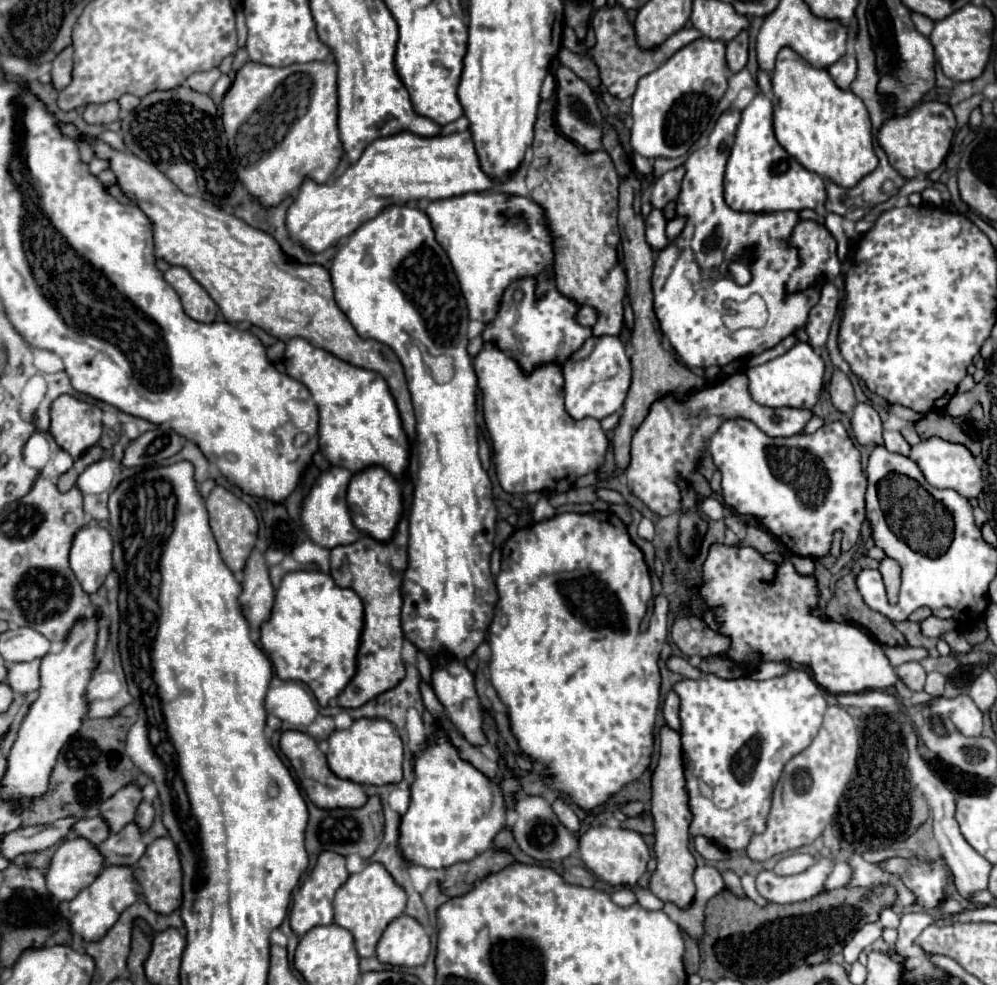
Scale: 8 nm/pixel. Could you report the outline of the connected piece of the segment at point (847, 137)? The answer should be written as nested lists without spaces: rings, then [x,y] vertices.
[[[784,47],[778,53],[772,73],[772,91],[776,139],[808,171],[828,177],[840,187],[854,187],[858,179],[878,167],[870,119],[862,99],[838,89],[826,69],[812,67],[790,47]]]

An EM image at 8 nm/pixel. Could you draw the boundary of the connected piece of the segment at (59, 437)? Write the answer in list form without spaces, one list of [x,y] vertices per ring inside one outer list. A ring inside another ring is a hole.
[[[60,395],[52,403],[50,433],[64,451],[78,459],[88,447],[100,441],[102,411],[72,395]]]

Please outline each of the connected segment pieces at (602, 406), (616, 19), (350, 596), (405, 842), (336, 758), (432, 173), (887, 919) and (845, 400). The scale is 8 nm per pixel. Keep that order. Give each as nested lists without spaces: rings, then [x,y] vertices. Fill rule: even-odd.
[[[602,335],[602,337],[590,337],[586,343],[564,363],[564,395],[566,395],[566,411],[572,419],[604,419],[616,411],[622,409],[630,379],[632,379],[632,367],[630,359],[626,355],[624,343],[618,337]]]
[[[616,5],[614,9],[600,9],[594,19],[592,19],[592,27],[596,33],[596,45],[594,49],[590,49],[590,57],[596,61],[598,69],[600,69],[600,79],[604,83],[604,87],[608,89],[610,95],[618,97],[618,99],[628,99],[634,95],[636,91],[636,83],[640,77],[648,75],[650,71],[656,71],[670,55],[674,55],[674,51],[682,49],[684,45],[692,43],[694,39],[700,39],[702,33],[698,29],[682,29],[678,33],[674,33],[670,39],[666,39],[662,45],[658,45],[656,49],[644,51],[636,45],[634,39],[634,27],[632,23],[626,19],[626,11]]]
[[[294,571],[284,575],[276,591],[272,615],[260,627],[260,643],[280,679],[306,683],[318,703],[326,707],[356,673],[362,625],[364,605],[352,589],[338,587],[322,571]]]
[[[436,729],[436,743],[430,743],[420,753],[420,757],[416,759],[414,771],[418,777],[410,787],[412,801],[400,823],[398,849],[400,849],[402,859],[414,865],[422,865],[426,869],[448,869],[450,865],[458,861],[472,861],[474,857],[484,853],[492,845],[492,839],[502,829],[504,819],[506,819],[504,795],[502,795],[500,785],[484,777],[470,763],[462,761],[458,757],[458,751],[450,745],[448,735],[442,729]]]
[[[356,719],[350,729],[334,731],[328,739],[328,765],[342,777],[360,785],[388,785],[402,781],[402,739],[390,721]]]
[[[470,131],[452,133],[452,135],[438,135],[438,137],[420,137],[414,133],[396,133],[390,137],[382,137],[372,141],[362,157],[352,163],[346,171],[332,179],[332,183],[316,183],[312,179],[304,179],[298,189],[298,197],[288,207],[286,213],[286,229],[294,243],[300,243],[310,253],[322,253],[328,247],[336,245],[340,239],[354,233],[362,223],[374,219],[384,207],[394,203],[408,203],[420,199],[448,199],[458,197],[472,191],[484,191],[494,187],[494,181],[480,169],[476,149],[470,137]]]
[[[884,909],[880,919],[878,919],[880,927],[892,927],[892,929],[896,929],[898,923],[900,923],[900,915],[894,909]]]
[[[836,369],[832,373],[832,381],[830,381],[830,397],[832,397],[832,403],[838,411],[842,413],[852,413],[854,405],[856,405],[856,397],[854,397],[854,389],[852,389],[852,383],[850,379],[840,371]]]

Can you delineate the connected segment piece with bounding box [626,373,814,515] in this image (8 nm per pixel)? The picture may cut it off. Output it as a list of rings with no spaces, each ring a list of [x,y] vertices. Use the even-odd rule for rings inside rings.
[[[736,373],[720,383],[702,387],[700,391],[696,391],[692,397],[686,399],[688,401],[682,403],[674,401],[672,397],[656,401],[632,439],[632,463],[626,471],[628,487],[658,515],[668,515],[670,511],[678,511],[682,507],[676,479],[680,475],[684,479],[692,477],[700,457],[704,455],[706,439],[710,439],[710,435],[718,429],[718,425],[724,419],[744,417],[754,425],[758,425],[758,429],[770,437],[790,437],[802,433],[806,423],[814,415],[812,411],[806,409],[794,409],[794,407],[772,409],[758,405],[748,393],[748,381],[744,373]]]

